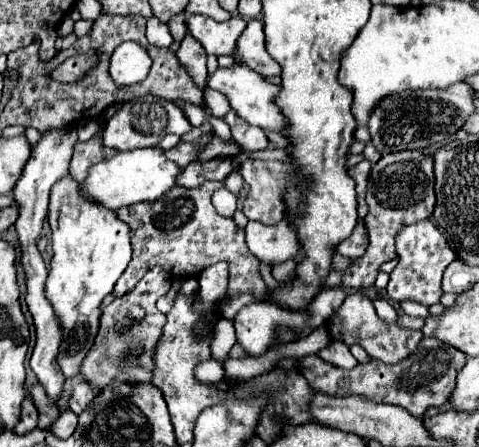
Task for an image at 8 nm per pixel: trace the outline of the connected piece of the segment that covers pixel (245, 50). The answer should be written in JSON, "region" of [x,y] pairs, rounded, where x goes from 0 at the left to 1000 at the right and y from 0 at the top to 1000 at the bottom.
{"region":[[[524,43],[495,96],[495,114],[486,132],[503,145],[516,145],[532,163],[549,172],[570,172],[587,168],[582,141],[566,132],[566,123],[553,114],[553,74],[549,74],[549,51],[537,43]]]}

